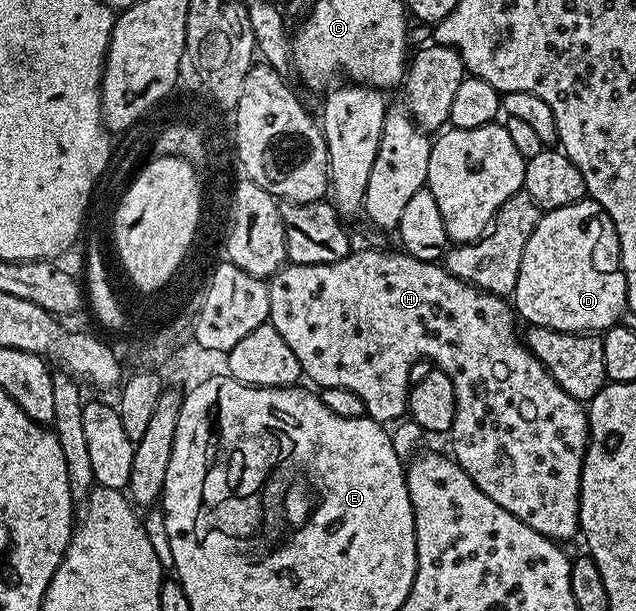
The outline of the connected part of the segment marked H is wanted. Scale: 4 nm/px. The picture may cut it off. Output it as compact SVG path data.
M357 249L350 250L347 257L343 257L334 263L320 263L319 265L303 265L302 263L289 263L281 268L280 271L268 280L269 284L269 317L267 322L273 326L279 333L279 337L283 337L283 341L287 341L287 345L291 345L291 353L295 353L295 357L299 361L304 378L310 379L311 382L317 383L318 388L322 387L342 387L343 389L351 389L353 393L363 401L365 406L365 415L373 419L376 423L384 423L386 425L392 424L394 421L400 420L407 411L407 400L409 397L409 370L415 361L420 359L427 359L433 364L438 371L445 371L447 377L451 377L451 381L455 385L455 401L457 402L457 422L455 424L455 436L457 435L457 452L455 458L459 466L466 471L471 477L471 481L475 481L475 485L483 493L487 493L487 497L491 497L491 501L495 501L495 505L499 505L503 509L507 509L507 513L511 513L515 517L519 517L519 521L523 521L527 525L531 525L531 529L535 529L541 535L546 535L548 539L554 541L565 541L561 539L569 539L574 534L578 534L581 518L579 517L579 509L581 508L581 474L583 473L583 461L585 460L585 448L589 445L589 417L586 408L583 406L582 400L576 399L568 395L559 384L555 381L555 377L551 377L551 373L546 367L539 362L534 355L529 354L524 342L519 338L519 331L517 335L517 323L515 318L514 308L511 306L508 298L500 295L492 295L489 291L481 291L480 288L474 287L471 283L465 283L459 277L455 277L447 270L440 262L434 261L428 263L422 259L416 259L414 255L406 255L400 250L397 251L357 251Z

